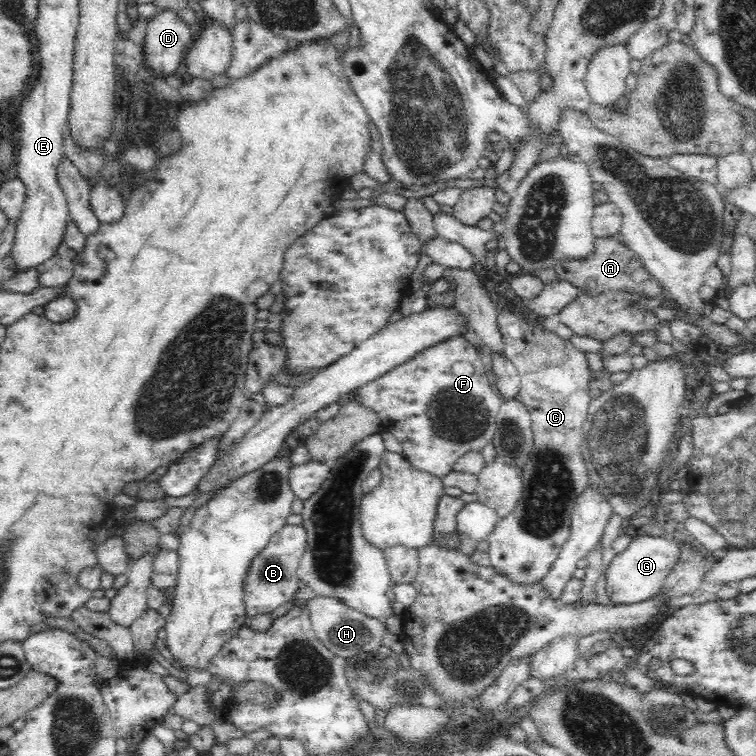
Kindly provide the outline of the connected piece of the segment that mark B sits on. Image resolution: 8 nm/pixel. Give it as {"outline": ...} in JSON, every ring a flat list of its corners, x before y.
{"outline":[[285,524,272,536,268,546,253,558,248,574,244,578,244,603,247,618,258,613,271,613,275,608,294,597,300,586,297,568,307,546,306,527,304,525]]}

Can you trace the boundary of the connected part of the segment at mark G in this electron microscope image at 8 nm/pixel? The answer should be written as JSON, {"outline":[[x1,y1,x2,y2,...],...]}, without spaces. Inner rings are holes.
{"outline":[[650,534,636,535,622,552,615,554,603,573,608,600,616,604,630,604,655,595,665,586,678,555,679,545,672,536,664,539]]}

